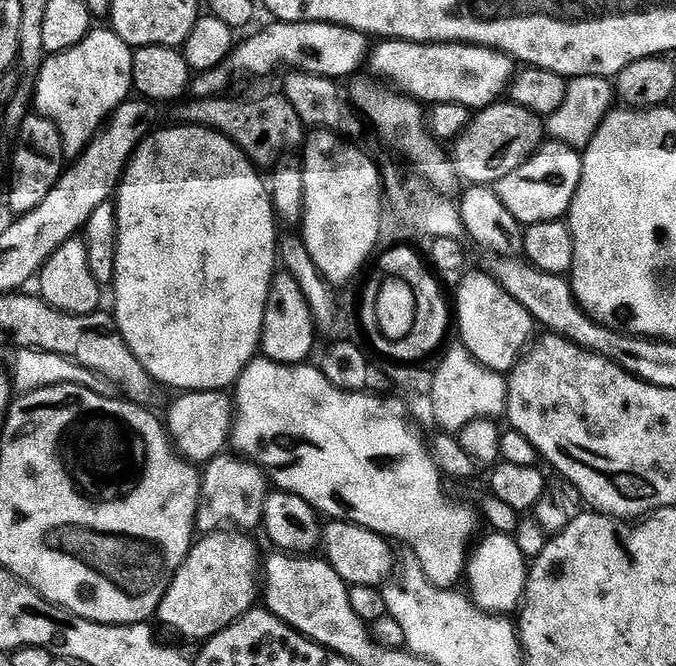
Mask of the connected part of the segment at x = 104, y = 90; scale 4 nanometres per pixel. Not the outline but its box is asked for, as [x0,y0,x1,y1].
[35,30,133,134]

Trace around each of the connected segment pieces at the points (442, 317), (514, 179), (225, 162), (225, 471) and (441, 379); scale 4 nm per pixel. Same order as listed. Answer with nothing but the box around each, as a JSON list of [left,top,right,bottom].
[[380,248,450,362],[494,143,584,226],[110,126,278,393],[195,454,270,534],[432,346,508,434]]

